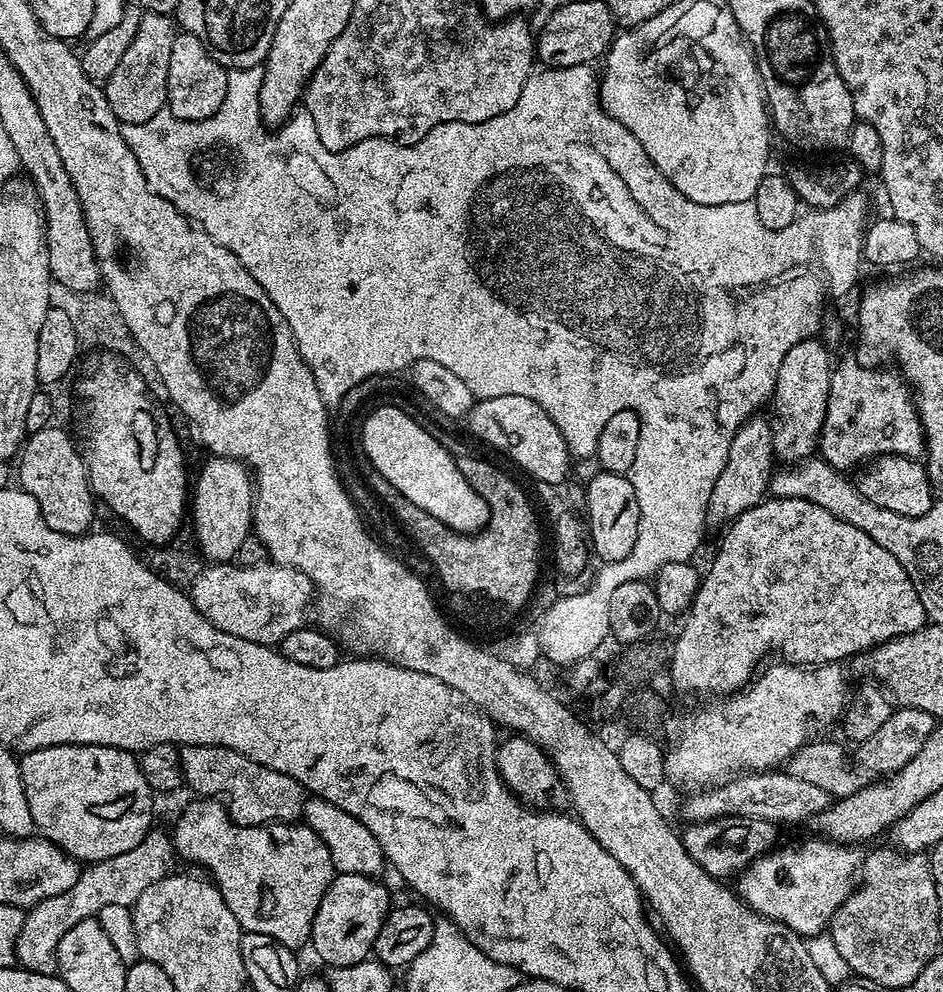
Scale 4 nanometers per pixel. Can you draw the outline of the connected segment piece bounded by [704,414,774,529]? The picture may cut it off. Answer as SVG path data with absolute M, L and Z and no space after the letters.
M753 414L745 420L744 425L734 434L734 442L730 442L730 454L726 458L726 466L722 466L722 474L714 482L714 490L710 494L710 502L706 510L705 525L709 529L720 528L737 520L743 512L750 510L768 492L768 483L774 471L774 442L772 441L771 419Z

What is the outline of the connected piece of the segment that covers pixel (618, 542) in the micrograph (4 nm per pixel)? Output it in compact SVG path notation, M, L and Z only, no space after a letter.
M597 471L597 476L588 484L584 492L584 508L588 511L586 515L586 527L591 551L597 561L609 564L610 562L622 562L630 550L634 550L634 542L638 539L638 522L640 511L638 510L638 494L634 494L634 486L629 482L627 475L619 472Z

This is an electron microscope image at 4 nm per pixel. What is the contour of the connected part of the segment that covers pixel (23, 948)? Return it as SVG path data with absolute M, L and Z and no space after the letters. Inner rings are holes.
M149 830L142 842L134 846L134 850L126 850L126 854L118 854L114 858L106 858L92 862L83 869L81 878L66 894L46 898L35 904L27 913L20 931L20 940L16 943L16 959L19 967L28 968L31 972L48 972L50 953L58 946L62 934L78 922L99 917L102 906L126 906L131 908L142 898L149 886L154 886L163 876L173 871L174 845L169 833Z

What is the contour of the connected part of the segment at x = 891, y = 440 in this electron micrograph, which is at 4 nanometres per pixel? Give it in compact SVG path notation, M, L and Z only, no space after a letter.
M848 358L835 365L830 394L826 402L824 429L820 431L821 441L818 452L830 466L839 470L855 469L865 462L871 462L878 456L919 457L925 451L924 427L920 425L920 416L916 413L914 393L899 371L884 372L880 366L865 366L855 358Z

